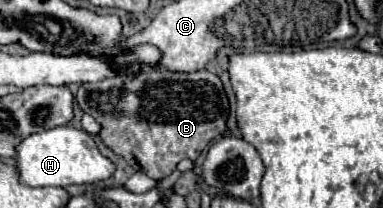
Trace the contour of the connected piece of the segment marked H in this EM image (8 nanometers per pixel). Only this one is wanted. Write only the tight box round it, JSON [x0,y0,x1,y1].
[16,125,116,187]

